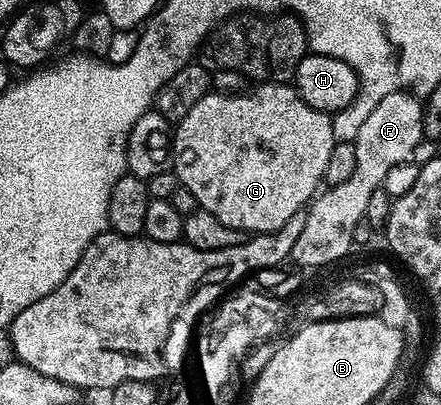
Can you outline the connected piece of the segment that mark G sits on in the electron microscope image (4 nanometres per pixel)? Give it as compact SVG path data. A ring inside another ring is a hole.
M260 83L253 87L256 88L246 92L245 95L209 93L206 97L202 97L202 101L198 101L198 105L194 105L194 109L190 113L186 113L188 118L188 155L204 155L204 159L208 159L208 151L212 151L212 159L216 159L216 151L220 151L220 155L224 155L224 159L220 159L220 163L184 163L184 167L192 167L192 171L204 171L204 175L184 175L180 182L192 179L192 183L196 183L196 187L191 187L187 194L192 199L196 199L195 206L199 210L214 213L214 217L218 217L228 226L239 227L248 233L275 233L278 229L282 229L282 225L286 225L286 221L290 221L290 217L301 214L311 204L317 192L321 190L326 165L330 162L330 153L337 141L332 128L333 116L327 111L316 111L310 105L306 105L306 101L302 101L302 97L296 92L295 86L287 83ZM208 131L212 131L212 135L220 135L220 131L232 131L232 135L236 135L236 147L232 147L232 143L228 143L228 147L224 147L224 143L220 143L220 139L208 139Z

